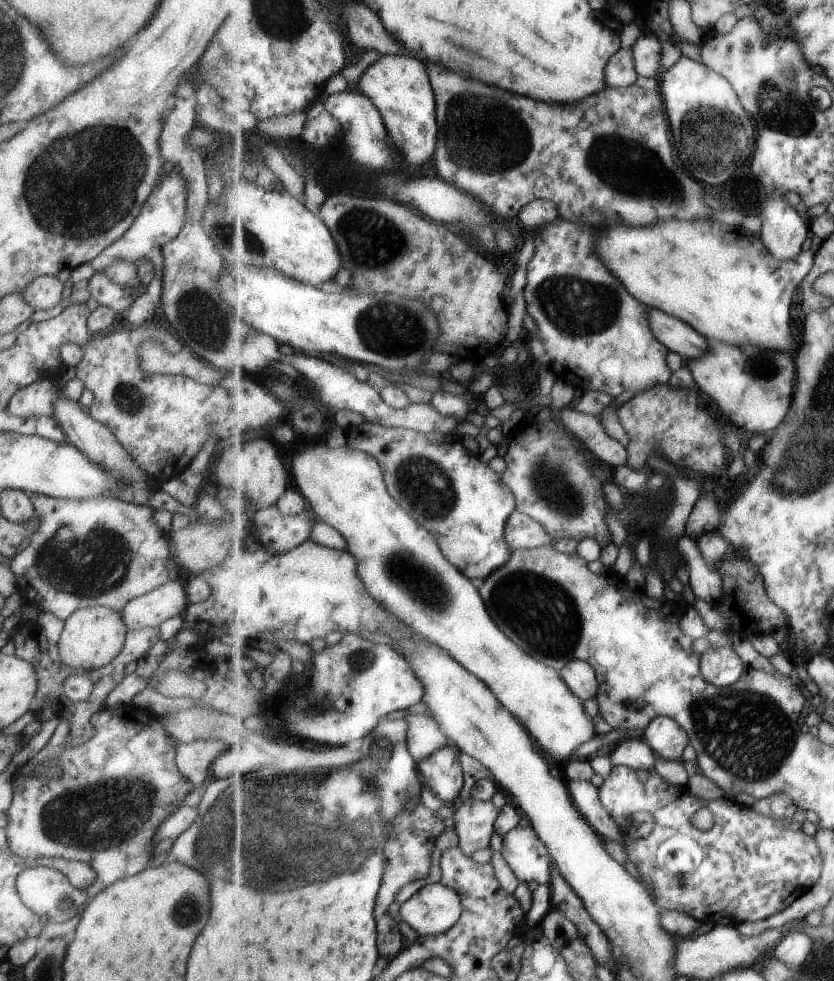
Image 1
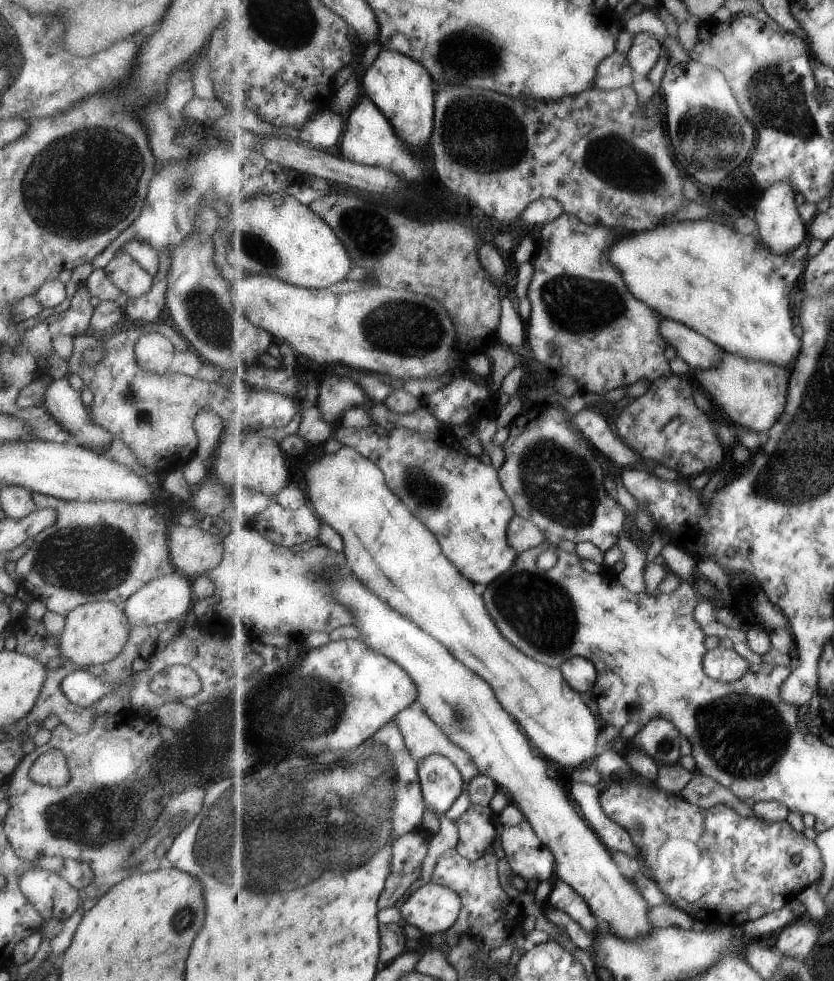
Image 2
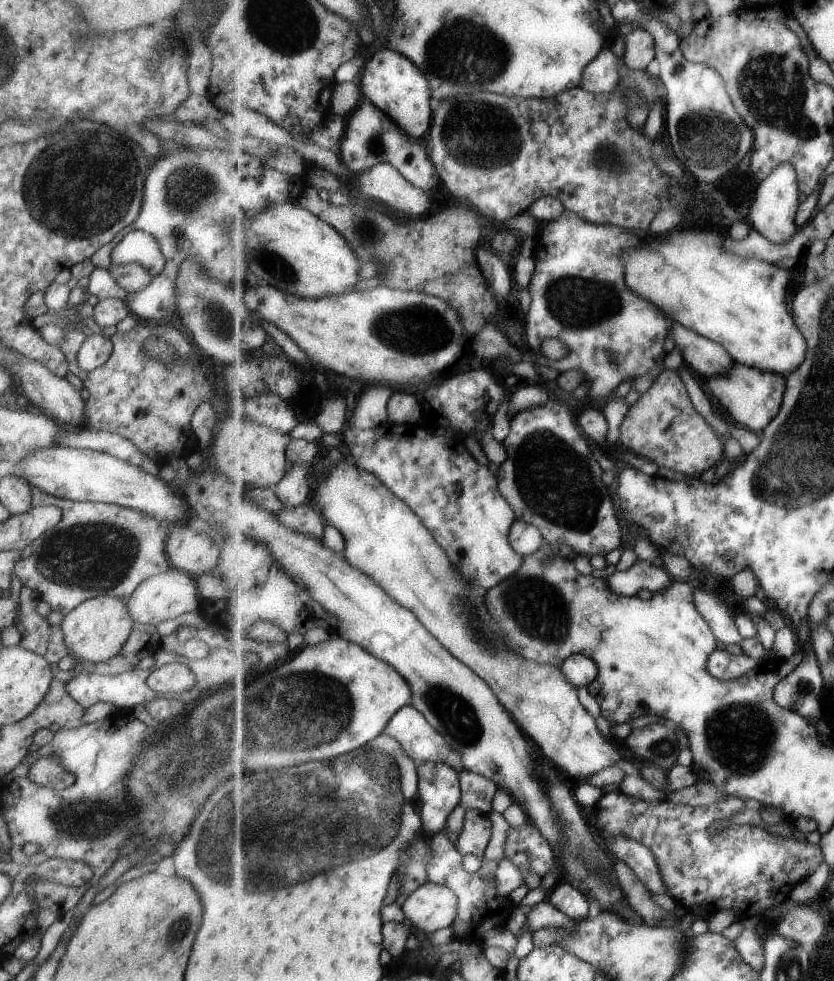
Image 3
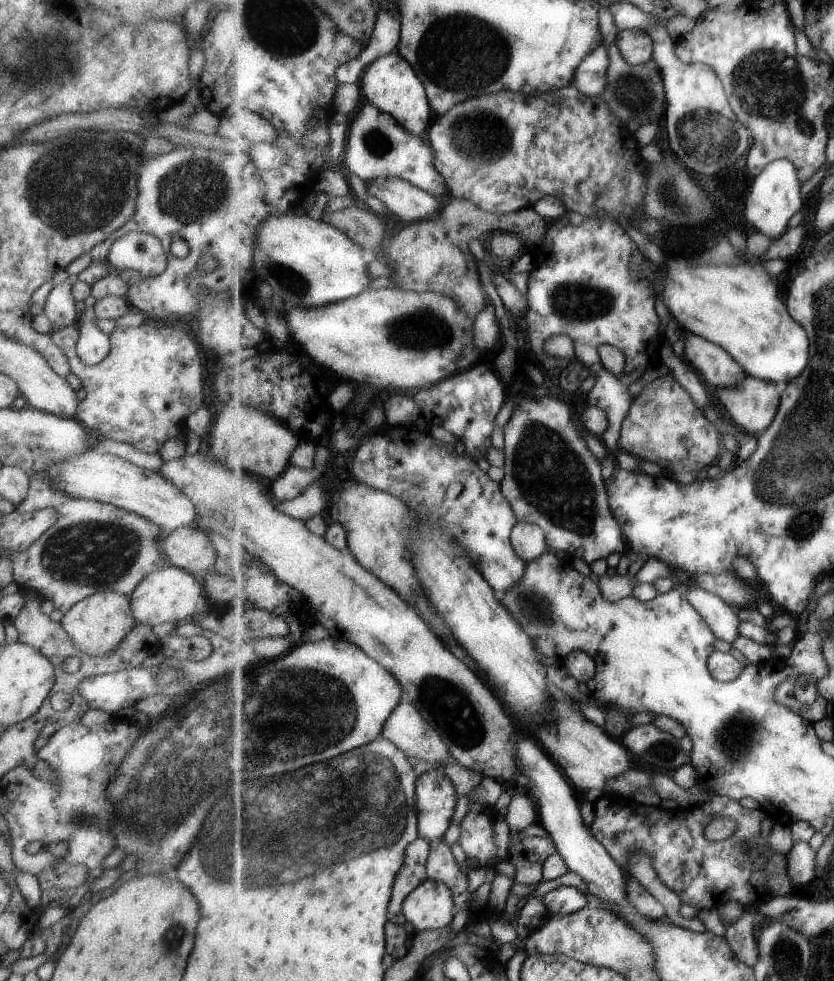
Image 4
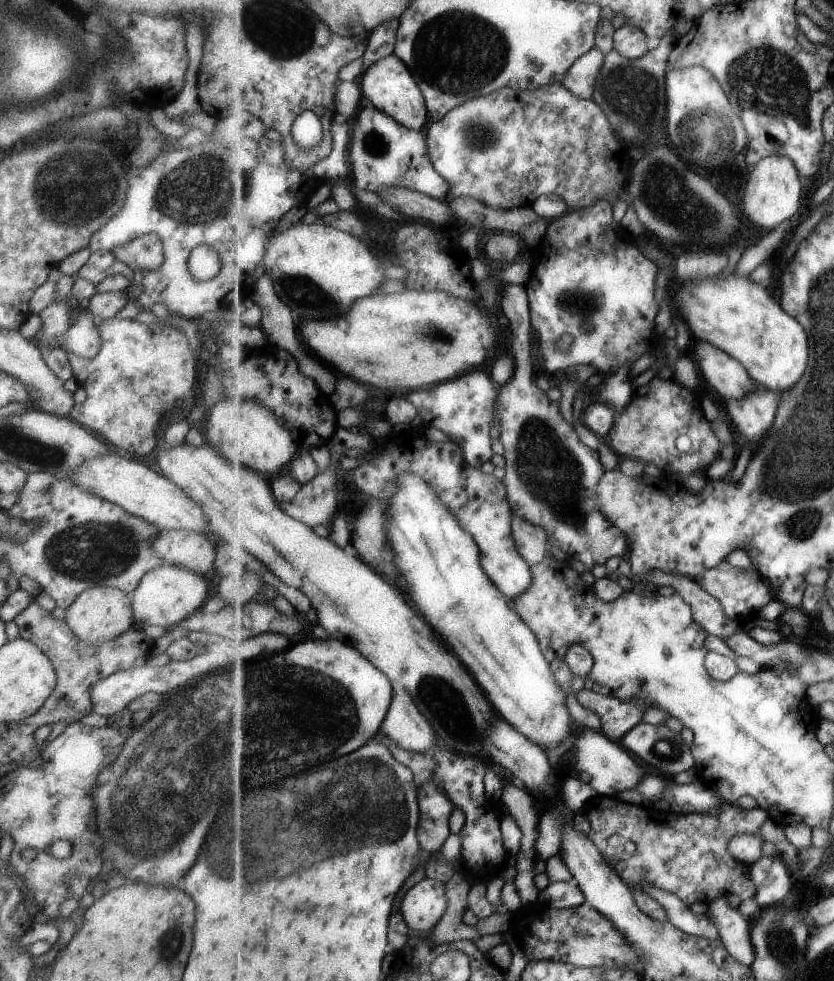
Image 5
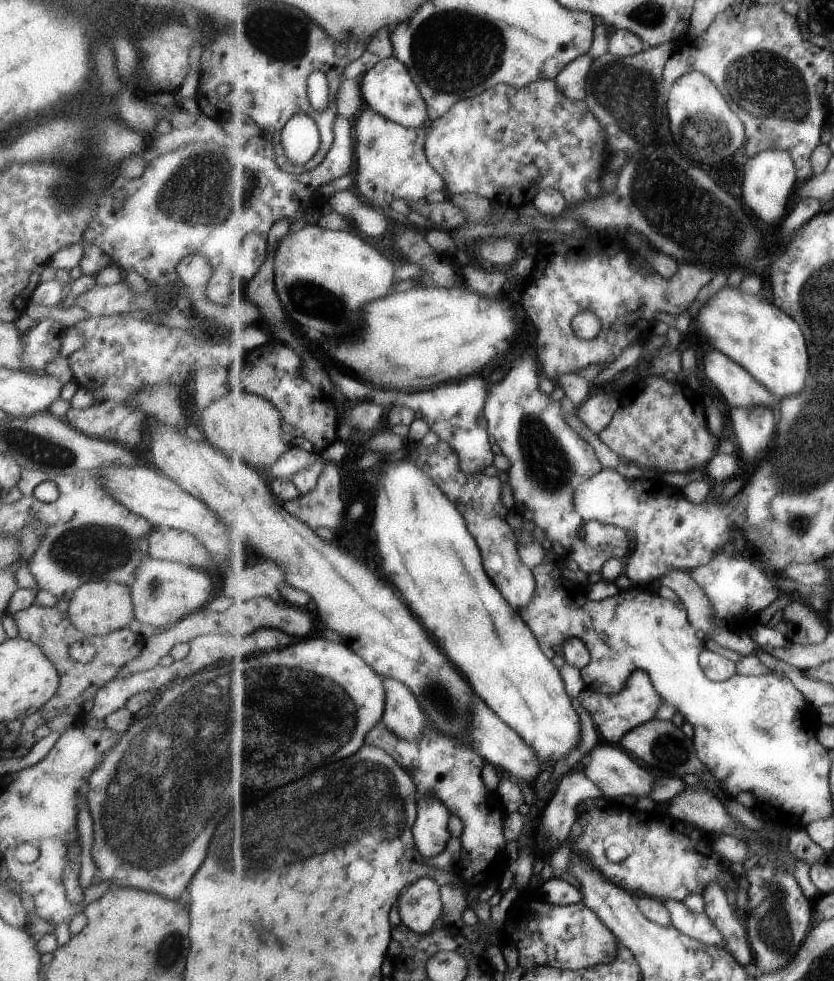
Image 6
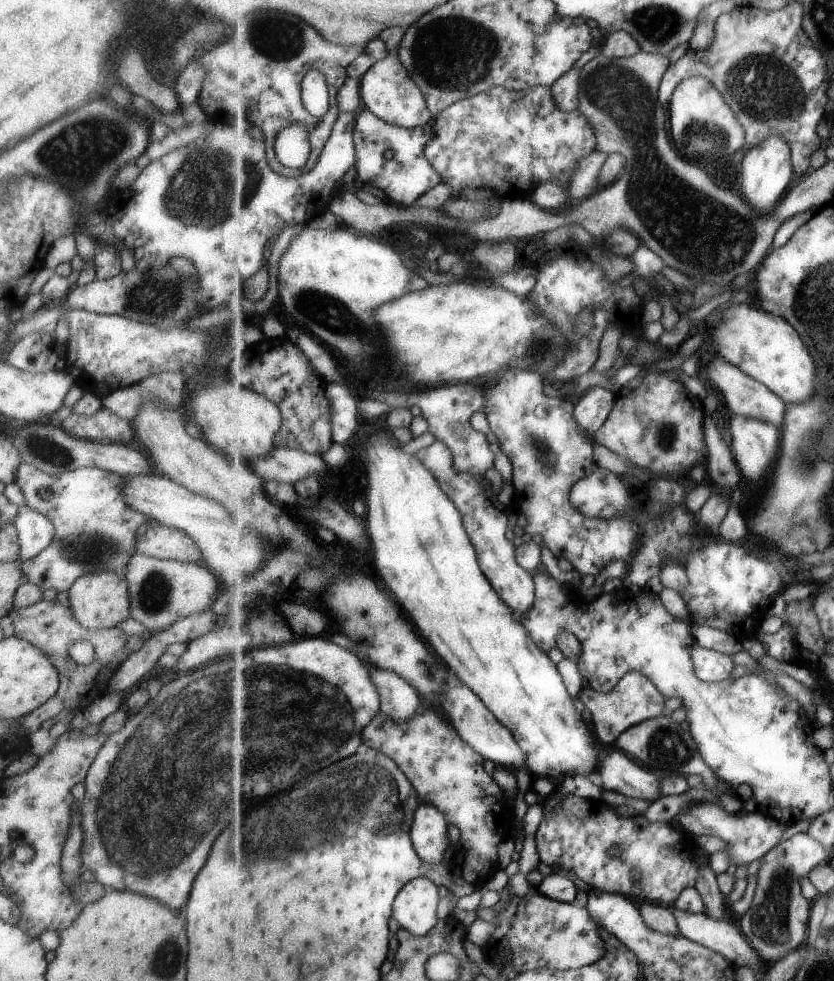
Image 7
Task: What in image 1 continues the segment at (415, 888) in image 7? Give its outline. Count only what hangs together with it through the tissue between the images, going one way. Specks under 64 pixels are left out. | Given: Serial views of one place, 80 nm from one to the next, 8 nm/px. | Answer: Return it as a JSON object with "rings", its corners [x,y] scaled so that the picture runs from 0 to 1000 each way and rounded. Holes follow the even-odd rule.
{"rings":[[[514,900],[480,923],[478,931],[502,954],[523,954],[542,947],[556,924],[552,911],[531,900]]]}

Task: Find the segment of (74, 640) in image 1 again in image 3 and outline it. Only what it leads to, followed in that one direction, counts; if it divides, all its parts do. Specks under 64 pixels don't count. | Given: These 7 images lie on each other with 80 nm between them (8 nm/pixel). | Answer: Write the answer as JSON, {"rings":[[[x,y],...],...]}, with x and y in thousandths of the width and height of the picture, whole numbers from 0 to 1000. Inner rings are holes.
{"rings":[[[126,607],[100,613],[86,620],[71,637],[82,667],[91,674],[120,676],[143,667],[162,634],[151,618],[141,611]]]}

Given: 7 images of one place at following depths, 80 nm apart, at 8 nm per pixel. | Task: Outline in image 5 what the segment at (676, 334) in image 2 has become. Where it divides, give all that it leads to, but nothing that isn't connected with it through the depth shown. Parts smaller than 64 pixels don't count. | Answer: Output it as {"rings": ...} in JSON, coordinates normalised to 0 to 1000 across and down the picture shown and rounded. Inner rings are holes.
{"rings":[[[835,347],[831,361],[833,361],[832,366],[836,367],[842,377],[842,383],[850,392],[854,392],[869,406],[869,409],[891,406],[891,404],[906,397],[908,391],[905,391],[903,384],[893,373],[861,353],[848,348]]]}

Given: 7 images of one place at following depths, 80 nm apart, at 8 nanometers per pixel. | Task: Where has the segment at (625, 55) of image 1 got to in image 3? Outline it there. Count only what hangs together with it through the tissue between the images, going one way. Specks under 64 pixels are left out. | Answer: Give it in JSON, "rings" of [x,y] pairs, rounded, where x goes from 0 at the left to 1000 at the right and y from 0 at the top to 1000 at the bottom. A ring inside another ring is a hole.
{"rings":[[[725,49],[725,51],[716,57],[715,61],[705,67],[704,71],[701,71],[700,84],[695,88],[703,93],[711,93],[716,96],[737,93],[739,88],[746,81],[746,73],[743,72],[745,69],[746,61],[731,49]]]}

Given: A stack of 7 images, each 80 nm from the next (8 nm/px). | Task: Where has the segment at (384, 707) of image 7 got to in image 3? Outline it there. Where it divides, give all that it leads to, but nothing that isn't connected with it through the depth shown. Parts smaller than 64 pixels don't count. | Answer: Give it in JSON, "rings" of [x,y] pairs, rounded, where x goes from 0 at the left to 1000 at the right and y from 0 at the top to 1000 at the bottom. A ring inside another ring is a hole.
{"rings":[[[486,719],[466,735],[462,746],[471,749],[499,777],[530,777],[548,787],[558,786],[554,769],[495,719]]]}

